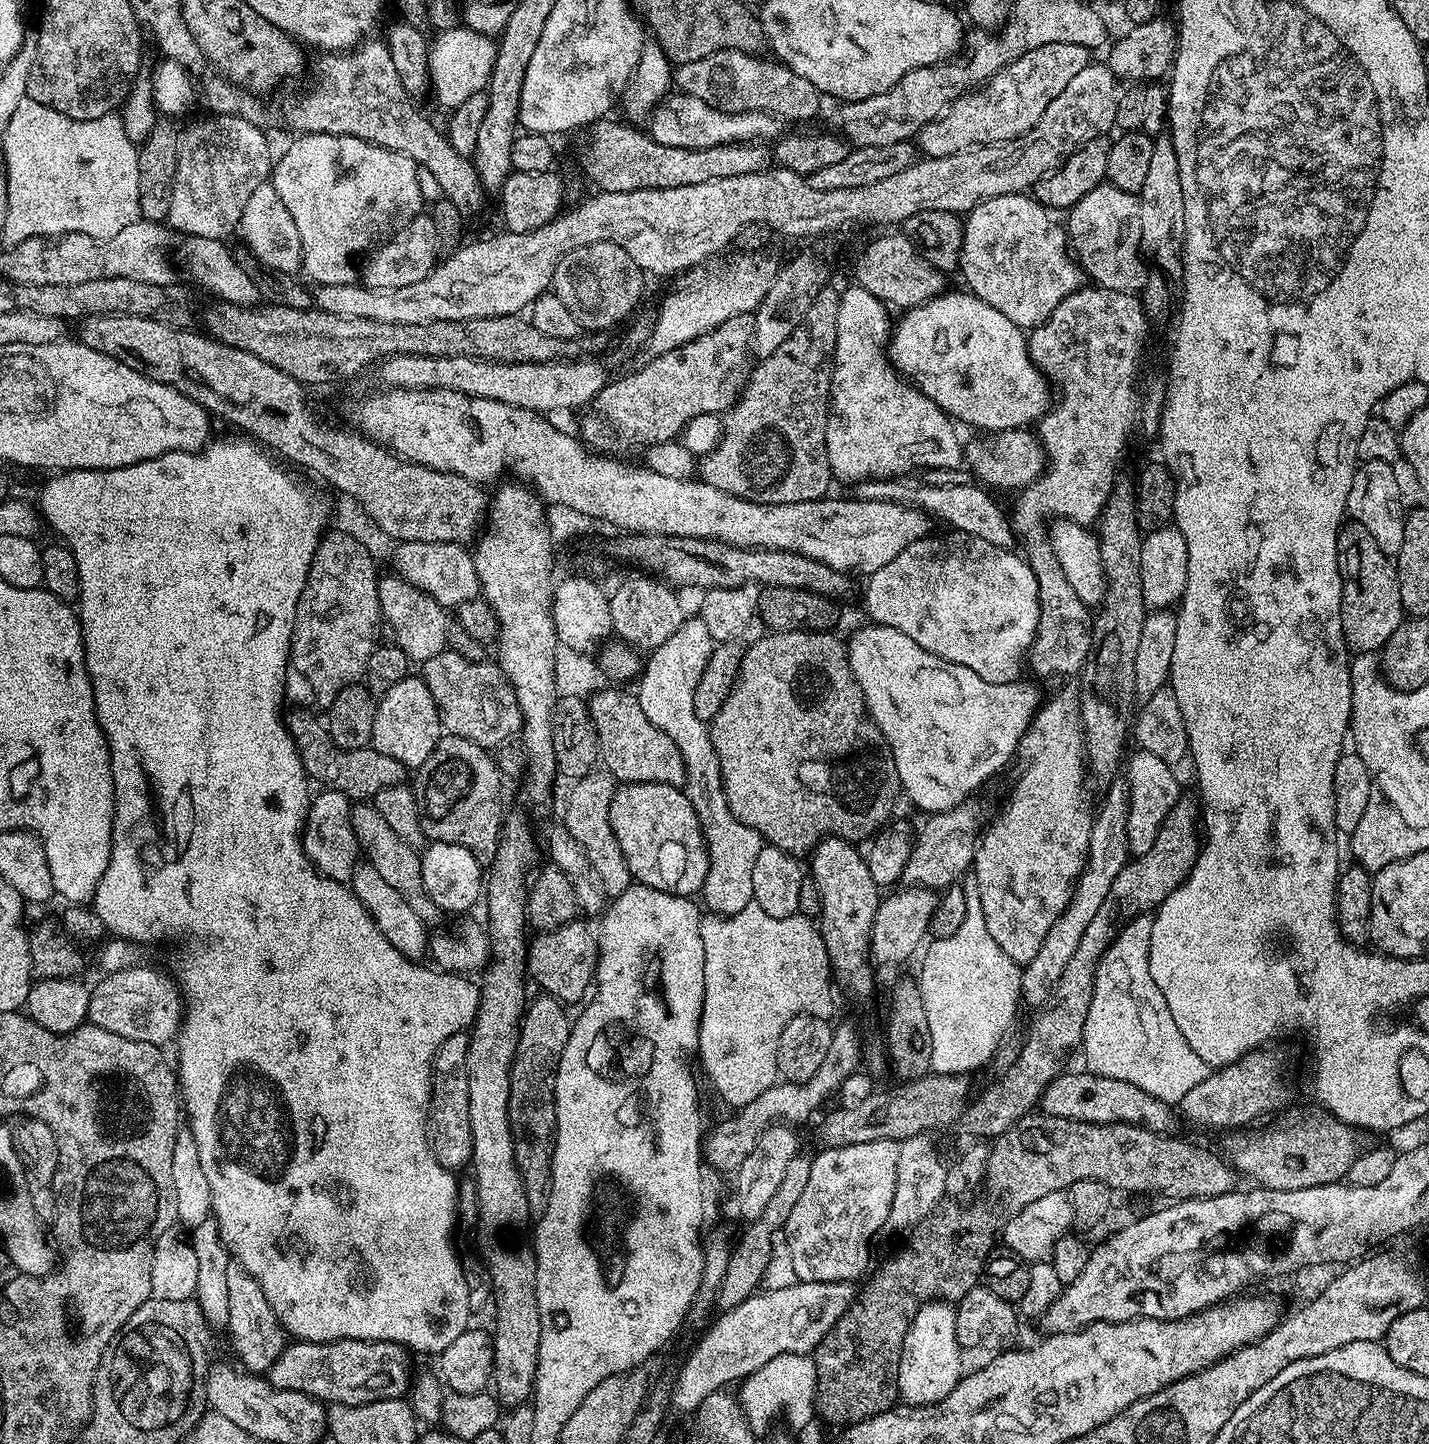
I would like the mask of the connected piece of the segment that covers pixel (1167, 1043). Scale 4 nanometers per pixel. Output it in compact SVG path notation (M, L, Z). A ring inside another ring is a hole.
M1151 915L1132 917L1100 959L1090 1014L1086 1014L1083 1067L1102 1078L1130 1082L1130 1086L1138 1086L1146 1094L1175 1105L1207 1078L1210 1069L1190 1050L1182 1030L1174 1026L1170 1006L1166 1006L1162 990L1150 978L1150 930L1154 930Z

